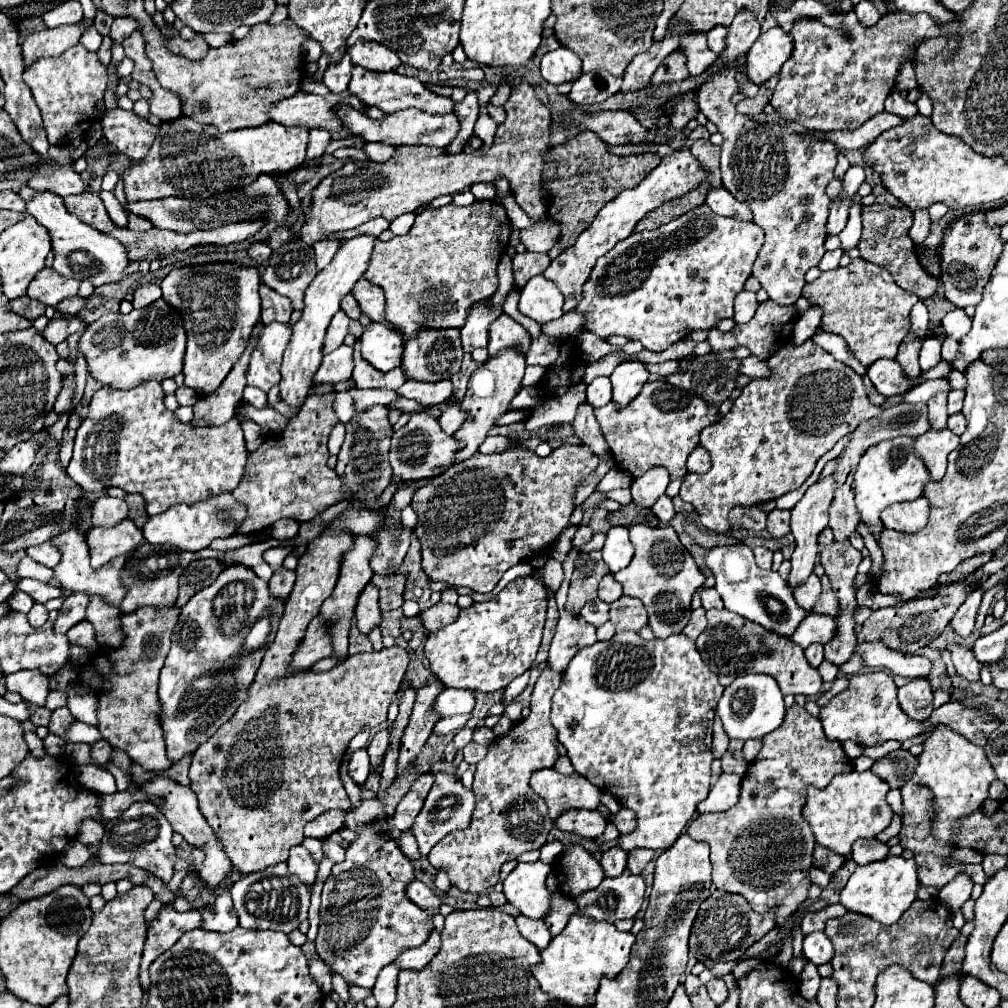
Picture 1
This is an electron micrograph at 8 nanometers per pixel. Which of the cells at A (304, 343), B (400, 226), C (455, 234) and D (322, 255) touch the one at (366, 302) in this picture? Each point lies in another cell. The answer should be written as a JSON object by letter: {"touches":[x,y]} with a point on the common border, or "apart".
{"A":{"touches":[356,283]},"B":"apart","C":{"touches":[385,303]},"D":"apart"}

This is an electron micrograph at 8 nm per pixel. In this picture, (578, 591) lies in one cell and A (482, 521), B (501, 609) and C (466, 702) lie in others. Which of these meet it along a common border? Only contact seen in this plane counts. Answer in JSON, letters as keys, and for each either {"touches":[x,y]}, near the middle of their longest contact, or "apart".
{"A":"apart","B":"apart","C":"apart"}

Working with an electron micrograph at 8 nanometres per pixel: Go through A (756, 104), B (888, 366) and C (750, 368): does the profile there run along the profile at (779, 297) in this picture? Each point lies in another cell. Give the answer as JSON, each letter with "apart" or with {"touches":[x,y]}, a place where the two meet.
{"A":{"touches":[741,113]},"B":"apart","C":"apart"}

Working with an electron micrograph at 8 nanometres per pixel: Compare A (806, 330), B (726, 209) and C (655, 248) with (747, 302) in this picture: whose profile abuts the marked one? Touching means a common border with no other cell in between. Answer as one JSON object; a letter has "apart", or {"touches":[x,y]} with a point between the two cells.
{"A":"apart","B":"apart","C":{"touches":[733,303]}}

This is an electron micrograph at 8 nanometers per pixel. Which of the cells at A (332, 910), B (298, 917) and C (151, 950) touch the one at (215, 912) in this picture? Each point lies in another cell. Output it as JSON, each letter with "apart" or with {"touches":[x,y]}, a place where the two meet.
{"A":"apart","B":{"touches":[235,908]},"C":{"touches":[203,916]}}

